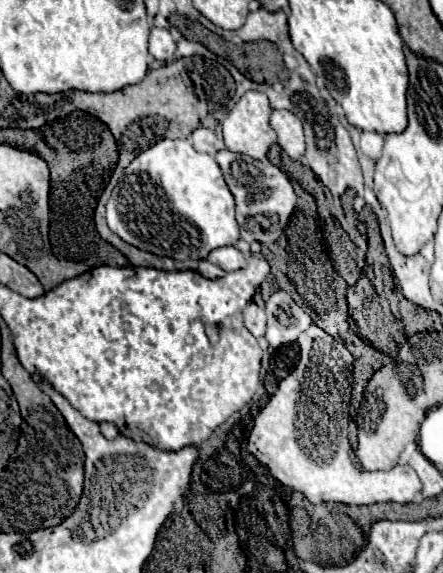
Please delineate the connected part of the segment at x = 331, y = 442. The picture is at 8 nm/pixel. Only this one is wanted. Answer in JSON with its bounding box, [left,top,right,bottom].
[247,324,421,504]

